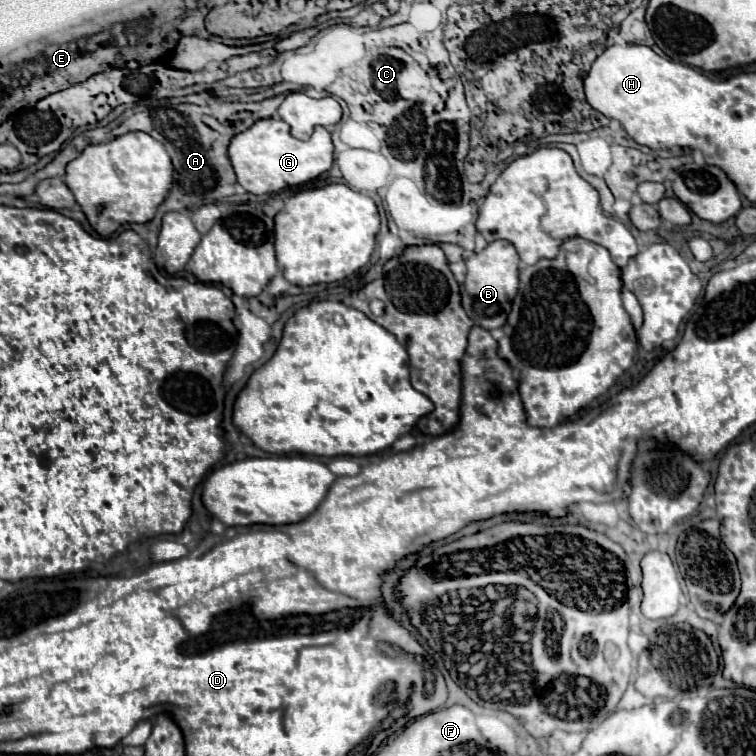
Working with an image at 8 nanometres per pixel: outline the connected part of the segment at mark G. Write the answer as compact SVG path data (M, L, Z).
M279 118L257 120L249 130L237 134L229 144L229 158L233 162L237 182L251 194L273 194L289 186L301 186L315 180L333 166L331 132L317 126L313 136L303 142L291 136L289 126Z

